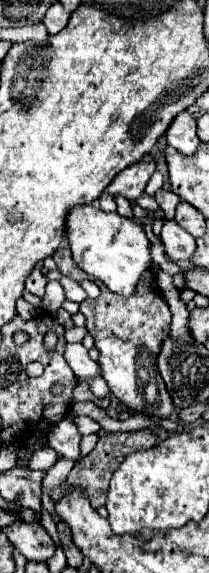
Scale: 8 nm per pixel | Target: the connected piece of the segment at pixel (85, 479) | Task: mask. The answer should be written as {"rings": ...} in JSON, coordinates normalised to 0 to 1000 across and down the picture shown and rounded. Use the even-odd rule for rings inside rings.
{"rings":[[[670,749],[670,752],[622,752],[622,756],[603,756],[603,752],[507,756],[507,759],[469,770],[469,777],[440,784],[440,791],[421,791],[383,808],[354,812],[354,818],[335,822],[316,843],[306,843],[297,850],[258,853],[249,871],[258,871],[258,874],[287,871],[297,857],[325,853],[325,850],[383,850],[383,853],[402,853],[411,864],[431,867],[440,885],[498,881],[498,878],[507,878],[507,864],[517,864],[517,843],[526,843],[526,832],[536,832],[536,825],[555,822],[565,808],[584,808],[584,805],[612,798],[612,791],[632,791],[632,787],[660,791],[660,787],[727,784],[737,770],[746,770],[746,759],[737,759],[718,749]]]}

